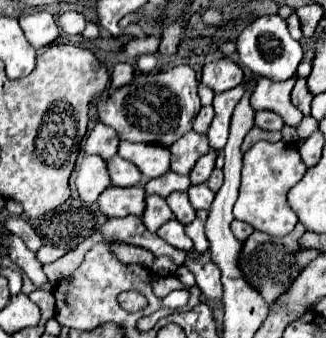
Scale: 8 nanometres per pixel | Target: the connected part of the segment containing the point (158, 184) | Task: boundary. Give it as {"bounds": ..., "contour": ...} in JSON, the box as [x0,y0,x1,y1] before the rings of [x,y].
{"bounds":[145,171,191,197],"contour":[[[169,171],[169,173],[165,173],[157,179],[147,181],[145,191],[147,191],[147,195],[155,193],[155,195],[161,195],[161,197],[167,197],[173,191],[187,191],[189,185],[191,185],[191,181],[189,181],[187,175],[179,175],[179,173]]]}

